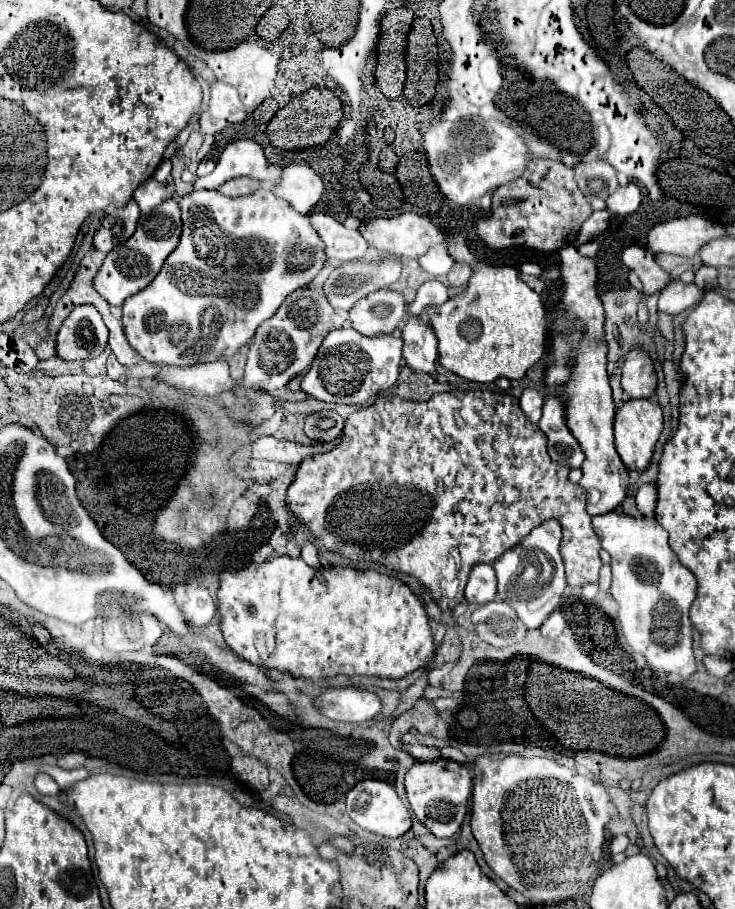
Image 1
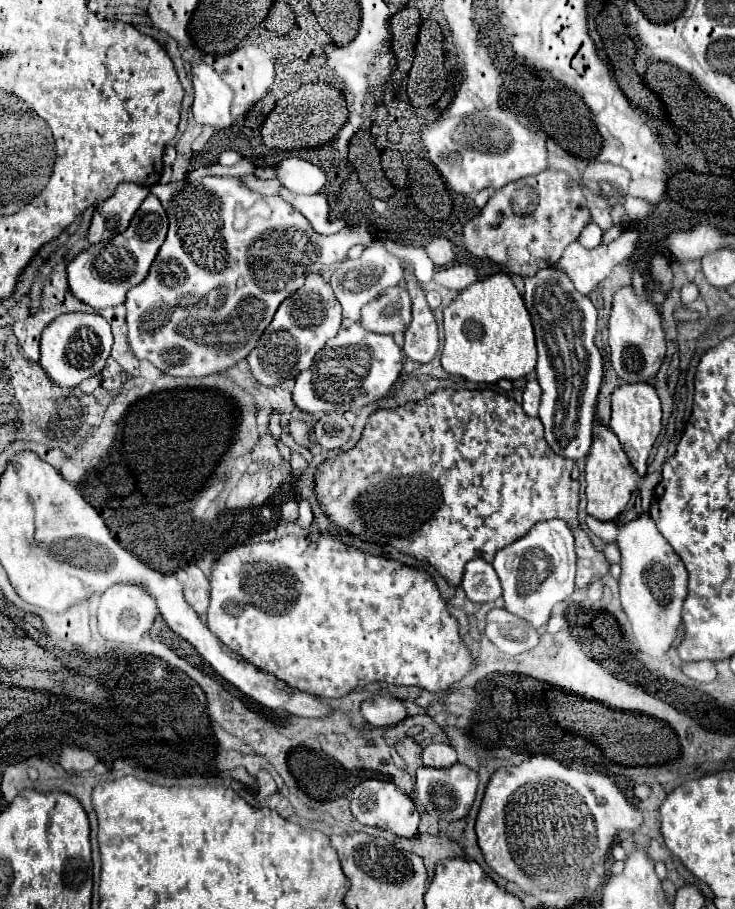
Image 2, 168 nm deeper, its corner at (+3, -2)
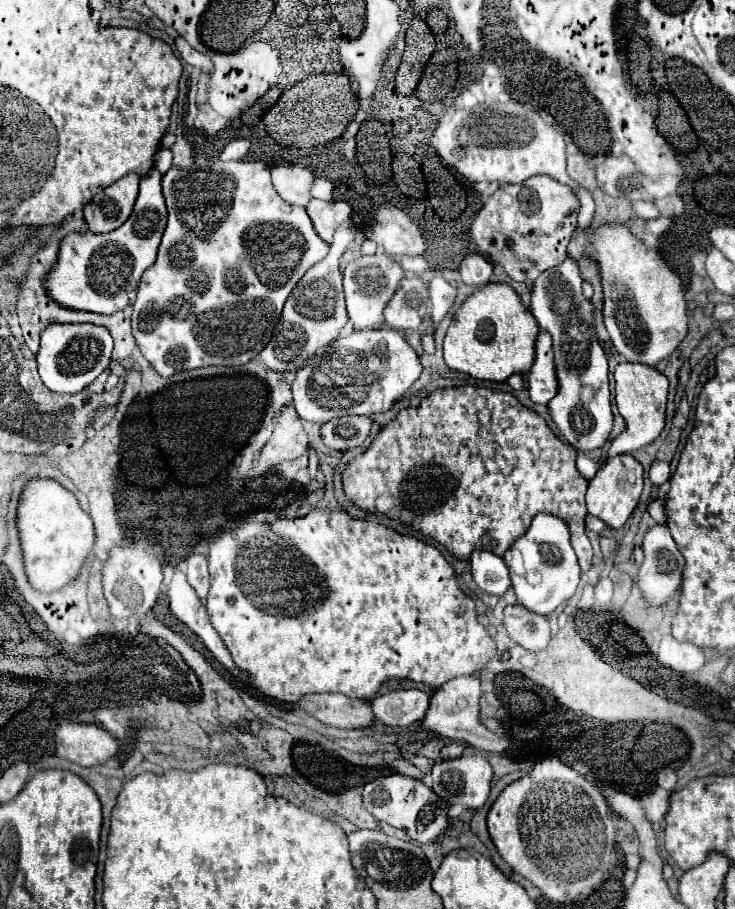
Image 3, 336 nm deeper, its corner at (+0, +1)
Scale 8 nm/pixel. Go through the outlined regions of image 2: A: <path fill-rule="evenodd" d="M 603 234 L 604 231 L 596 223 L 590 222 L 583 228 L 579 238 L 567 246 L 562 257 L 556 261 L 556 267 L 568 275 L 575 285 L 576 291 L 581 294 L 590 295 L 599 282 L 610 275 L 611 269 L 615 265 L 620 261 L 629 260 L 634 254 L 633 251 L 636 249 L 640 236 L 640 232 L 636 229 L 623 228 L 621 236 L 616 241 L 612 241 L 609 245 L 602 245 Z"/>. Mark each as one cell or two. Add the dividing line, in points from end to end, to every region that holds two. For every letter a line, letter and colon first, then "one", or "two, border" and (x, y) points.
A: two, border (578, 239), (577, 241), (580, 244), (589, 249), (599, 244), (601, 245)

